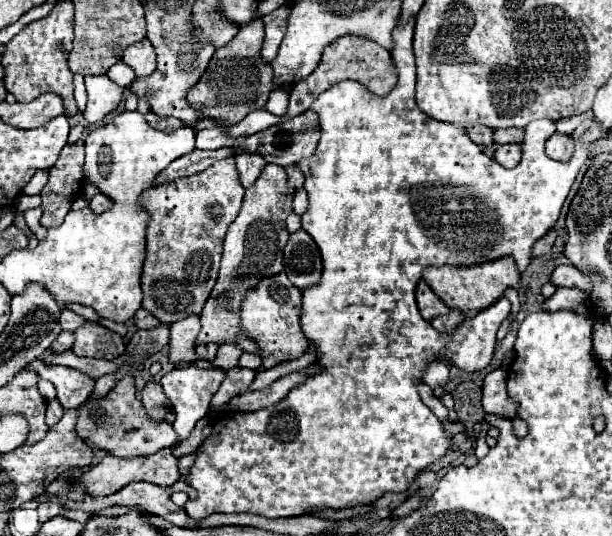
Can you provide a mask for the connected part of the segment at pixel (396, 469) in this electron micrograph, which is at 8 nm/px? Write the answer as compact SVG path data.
M411 17L407 23L401 23L393 29L393 49L391 49L391 57L393 63L397 67L397 85L395 89L389 91L389 95L385 97L377 97L373 95L369 89L365 89L365 85L361 85L359 81L339 81L337 85L329 87L325 93L321 93L315 101L313 107L309 107L309 111L315 111L319 115L319 123L321 123L321 139L317 143L317 149L313 153L313 157L305 157L301 159L297 165L305 175L305 189L309 193L309 207L307 211L301 215L301 225L303 229L313 237L313 241L317 243L321 257L323 257L323 275L321 281L317 283L317 287L309 287L303 291L303 309L301 309L301 329L305 333L305 337L309 341L313 341L317 345L317 363L325 367L323 373L317 375L309 375L309 379L295 387L281 403L261 409L261 411L253 411L253 413L231 413L229 417L221 419L215 423L215 431L211 433L211 437L203 443L203 447L199 449L199 455L191 467L191 487L197 489L197 499L187 501L187 505L183 507L187 511L187 515L191 519L205 519L211 513L255 513L255 515L263 515L263 517L295 517L295 515L307 515L307 513L315 513L321 509L343 509L343 507L355 507L355 505L365 505L365 503L373 503L375 499L379 499L383 493L387 491L405 491L409 487L409 483L413 481L413 477L429 467L435 459L443 457L449 447L451 447L451 437L447 435L443 423L435 417L435 413L421 401L415 383L421 379L423 375L423 367L433 361L439 359L441 355L449 361L453 361L453 365L465 369L465 371L479 371L485 365L489 365L491 355L493 355L493 347L496 345L496 334L507 315L511 311L511 303L507 297L501 297L499 301L495 301L491 307L479 311L473 319L465 319L461 325L451 334L440 333L437 329L433 329L433 325L429 321L425 321L417 309L415 303L415 283L421 279L421 271L427 265L475 265L475 263L483 263L483 261L491 261L503 255L511 255L517 263L519 271L525 271L529 261L531 261L531 247L537 239L541 239L547 231L553 229L555 221L559 219L561 207L577 179L579 169L587 163L587 159L591 159L591 151L593 151L593 143L585 145L585 141L581 141L581 135L585 135L585 129L589 127L589 123L593 123L593 119L583 119L581 125L571 133L571 137L575 139L575 151L573 157L569 161L553 161L547 157L545 153L545 141L549 139L549 135L555 133L555 121L549 119L537 119L531 121L523 131L525 137L521 141L523 147L523 157L519 161L519 165L515 169L505 169L501 165L497 165L495 159L483 155L479 151L479 147L469 139L469 135L465 133L465 129L457 127L457 125L449 125L445 121L431 121L431 117L425 117L425 113L421 113L421 109L417 107L415 100L416 90L416 63L415 53L413 52L413 36L415 29L415 17Z

